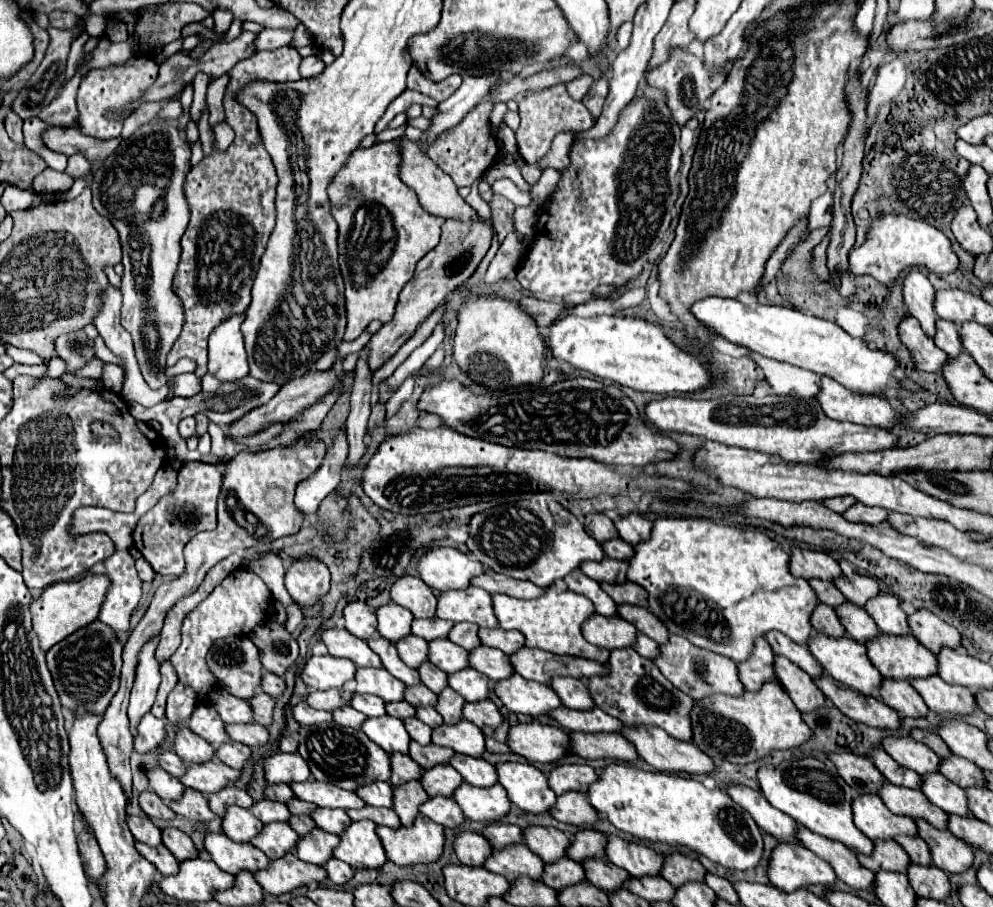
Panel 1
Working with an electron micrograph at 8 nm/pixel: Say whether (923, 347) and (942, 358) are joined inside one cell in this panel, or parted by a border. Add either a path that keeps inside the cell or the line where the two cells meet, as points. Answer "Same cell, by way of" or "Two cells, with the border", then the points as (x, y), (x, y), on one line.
Same cell, by way of (930, 357)

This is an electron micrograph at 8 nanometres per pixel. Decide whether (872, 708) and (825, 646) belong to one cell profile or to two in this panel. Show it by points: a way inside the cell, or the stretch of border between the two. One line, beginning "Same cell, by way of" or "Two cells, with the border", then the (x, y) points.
Two cells, with the border (825, 674), (832, 676), (838, 683), (862, 695), (877, 696)

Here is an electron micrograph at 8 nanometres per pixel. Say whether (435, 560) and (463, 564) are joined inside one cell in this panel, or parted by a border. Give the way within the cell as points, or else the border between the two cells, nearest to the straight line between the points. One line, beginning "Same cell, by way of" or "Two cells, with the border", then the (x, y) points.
Same cell, by way of (449, 564)

